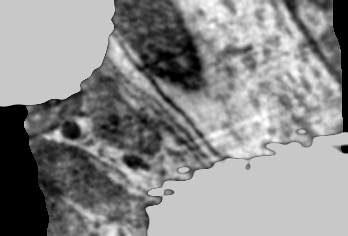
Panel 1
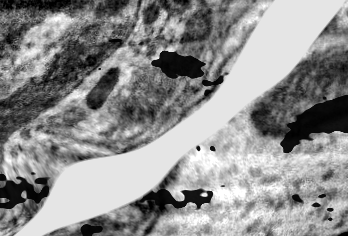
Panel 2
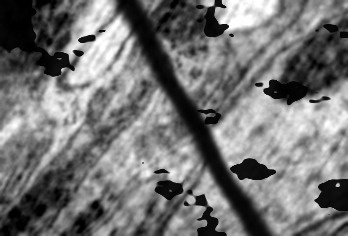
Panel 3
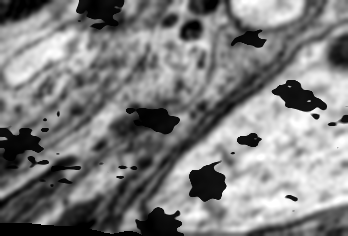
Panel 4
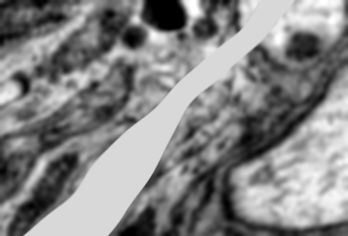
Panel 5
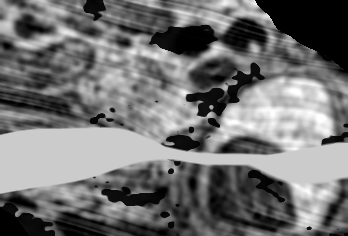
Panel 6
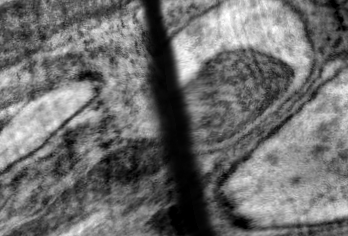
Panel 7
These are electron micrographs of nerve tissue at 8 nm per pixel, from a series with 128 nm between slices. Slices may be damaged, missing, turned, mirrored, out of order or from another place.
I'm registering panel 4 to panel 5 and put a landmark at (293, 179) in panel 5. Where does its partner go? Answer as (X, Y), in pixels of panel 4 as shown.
(245, 172)

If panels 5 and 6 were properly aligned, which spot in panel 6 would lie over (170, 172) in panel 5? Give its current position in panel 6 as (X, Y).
(71, 119)

